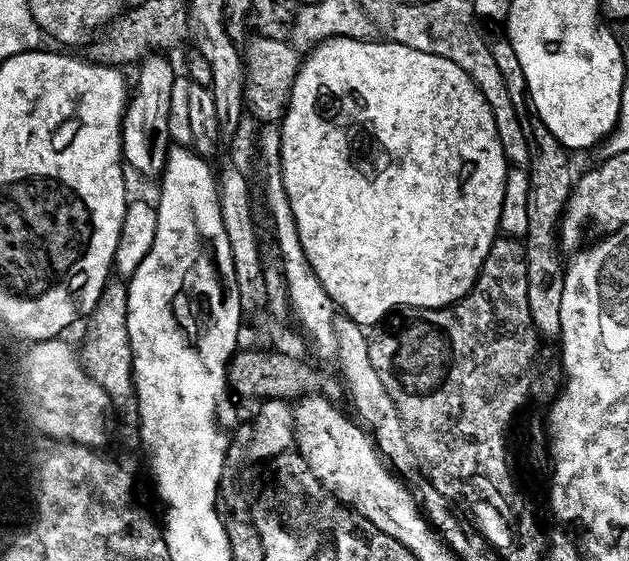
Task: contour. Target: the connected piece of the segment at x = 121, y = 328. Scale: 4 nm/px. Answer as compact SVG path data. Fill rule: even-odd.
M108 279L103 287L101 298L91 311L87 324L87 337L81 347L84 370L96 383L106 390L112 398L132 395L133 371L131 369L131 347L127 333L127 286L122 279Z

